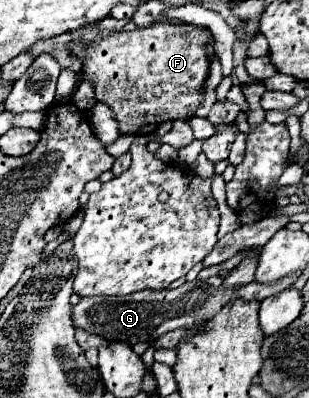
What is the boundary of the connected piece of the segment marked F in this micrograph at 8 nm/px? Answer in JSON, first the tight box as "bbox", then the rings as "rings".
{"bbox":[69,23,211,135],"rings":[[[157,23],[145,29],[135,29],[129,33],[113,33],[101,41],[69,43],[69,51],[81,59],[83,63],[83,79],[93,85],[95,99],[107,107],[111,107],[115,121],[119,123],[119,133],[127,135],[149,135],[165,121],[175,119],[191,119],[197,111],[197,103],[201,103],[201,81],[205,81],[205,73],[209,67],[207,39],[211,37],[209,29],[197,25],[171,25]]]}

